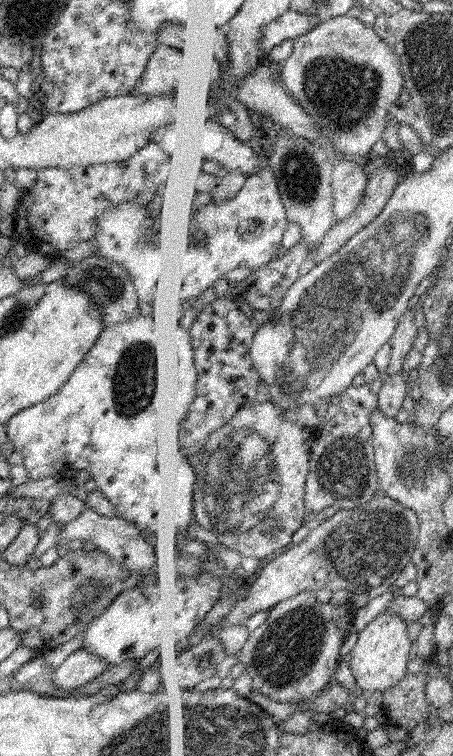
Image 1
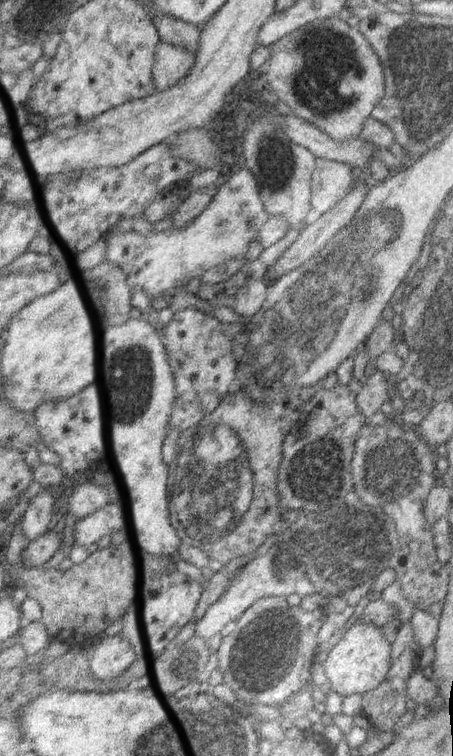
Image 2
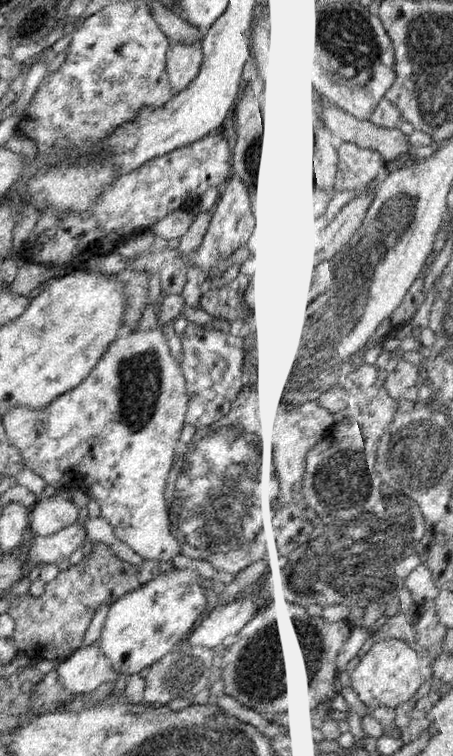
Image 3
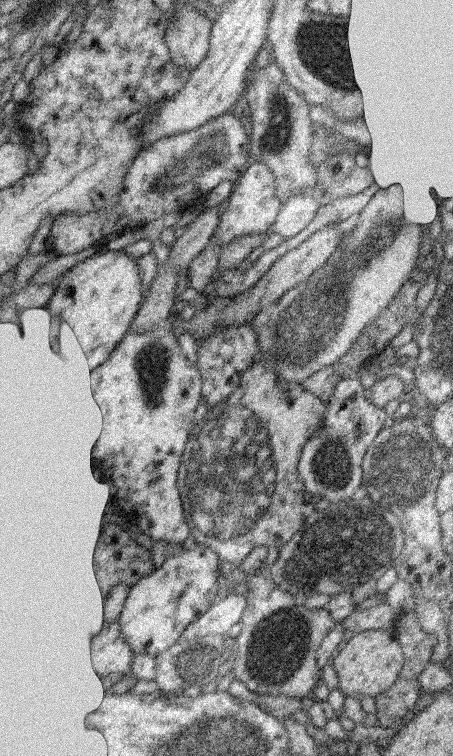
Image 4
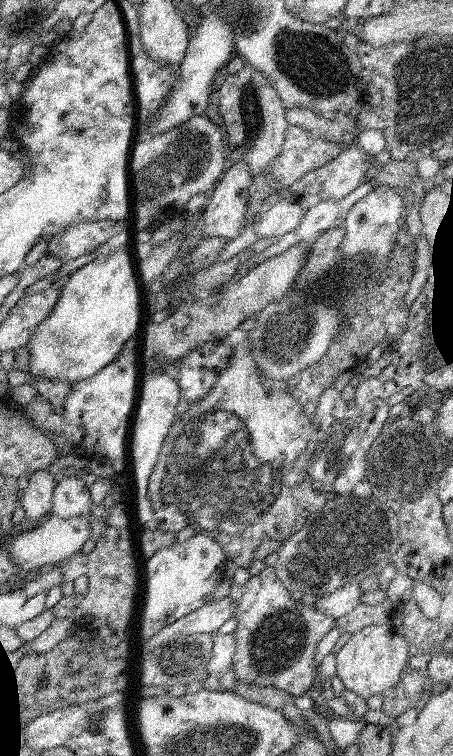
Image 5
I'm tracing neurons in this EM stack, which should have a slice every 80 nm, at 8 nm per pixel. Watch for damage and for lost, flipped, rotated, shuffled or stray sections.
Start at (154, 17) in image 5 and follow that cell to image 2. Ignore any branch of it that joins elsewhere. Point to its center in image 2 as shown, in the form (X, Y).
(173, 63)

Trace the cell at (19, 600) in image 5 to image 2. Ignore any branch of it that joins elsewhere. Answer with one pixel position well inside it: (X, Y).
(2, 622)

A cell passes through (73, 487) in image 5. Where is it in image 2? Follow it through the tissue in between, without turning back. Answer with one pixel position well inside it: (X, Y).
(86, 498)

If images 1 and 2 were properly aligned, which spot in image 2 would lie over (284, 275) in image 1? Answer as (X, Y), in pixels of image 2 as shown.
(259, 276)

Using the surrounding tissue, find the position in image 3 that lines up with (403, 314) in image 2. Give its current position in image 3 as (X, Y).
(425, 299)

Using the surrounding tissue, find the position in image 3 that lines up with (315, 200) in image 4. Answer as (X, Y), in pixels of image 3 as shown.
(336, 187)

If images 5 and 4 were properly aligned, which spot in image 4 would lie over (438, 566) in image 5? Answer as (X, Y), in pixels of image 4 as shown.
(436, 571)

